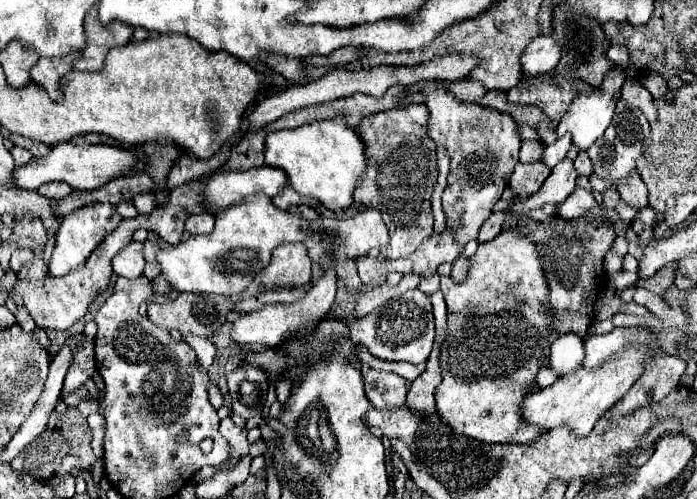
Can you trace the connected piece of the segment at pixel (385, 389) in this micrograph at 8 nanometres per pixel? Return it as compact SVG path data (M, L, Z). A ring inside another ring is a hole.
M369 370L365 376L365 394L375 408L395 410L405 404L407 382L395 372Z

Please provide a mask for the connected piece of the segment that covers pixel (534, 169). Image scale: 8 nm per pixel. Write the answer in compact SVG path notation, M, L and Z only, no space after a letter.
M519 162L515 166L515 172L509 178L509 188L517 196L531 196L541 188L541 184L549 176L549 172L551 170L547 166L543 166L541 162L533 162L533 164Z

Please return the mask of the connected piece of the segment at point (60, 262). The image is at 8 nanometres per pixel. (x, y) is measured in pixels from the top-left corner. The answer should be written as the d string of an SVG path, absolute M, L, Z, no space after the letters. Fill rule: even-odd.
M89 204L89 206L83 206L79 212L71 212L69 216L65 216L57 232L57 242L55 242L55 250L53 250L51 264L49 264L49 274L65 276L67 272L85 264L89 254L99 246L99 242L103 242L103 238L109 232L117 228L119 222L121 222L121 216L115 212L111 204Z

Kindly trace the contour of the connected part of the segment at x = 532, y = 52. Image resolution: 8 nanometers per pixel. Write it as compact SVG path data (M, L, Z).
M541 35L530 42L521 54L521 68L525 76L539 76L551 72L561 58L561 46L553 36Z

